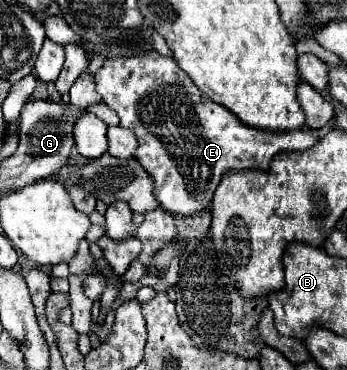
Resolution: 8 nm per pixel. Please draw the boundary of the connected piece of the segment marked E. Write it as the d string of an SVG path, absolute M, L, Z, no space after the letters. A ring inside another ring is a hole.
M156 50L144 52L136 58L116 58L104 62L104 66L96 74L96 90L102 100L120 116L120 126L136 134L136 160L154 180L154 196L158 200L158 206L164 212L180 218L196 216L202 210L208 210L214 190L218 188L224 174L240 170L268 172L270 162L278 152L304 152L320 140L318 130L266 132L240 124L240 120L224 106L204 96L172 58L160 56Z

